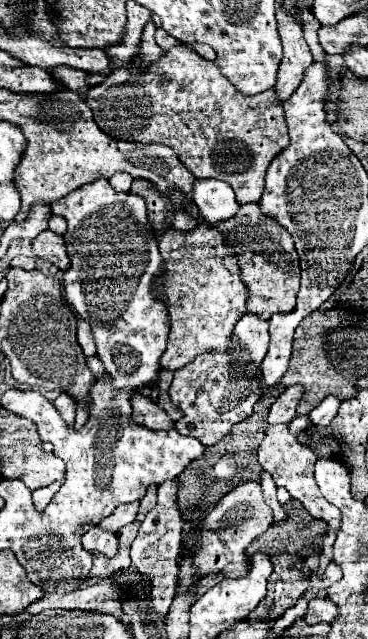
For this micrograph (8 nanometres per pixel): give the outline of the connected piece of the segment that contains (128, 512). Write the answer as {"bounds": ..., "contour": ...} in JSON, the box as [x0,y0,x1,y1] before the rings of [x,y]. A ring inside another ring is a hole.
{"bounds":[99,502,139,530],"contour":[[[133,502],[133,504],[123,504],[121,508],[117,508],[111,516],[107,516],[99,526],[101,528],[107,528],[107,530],[119,530],[127,524],[131,524],[135,520],[139,512],[139,502]]]}

